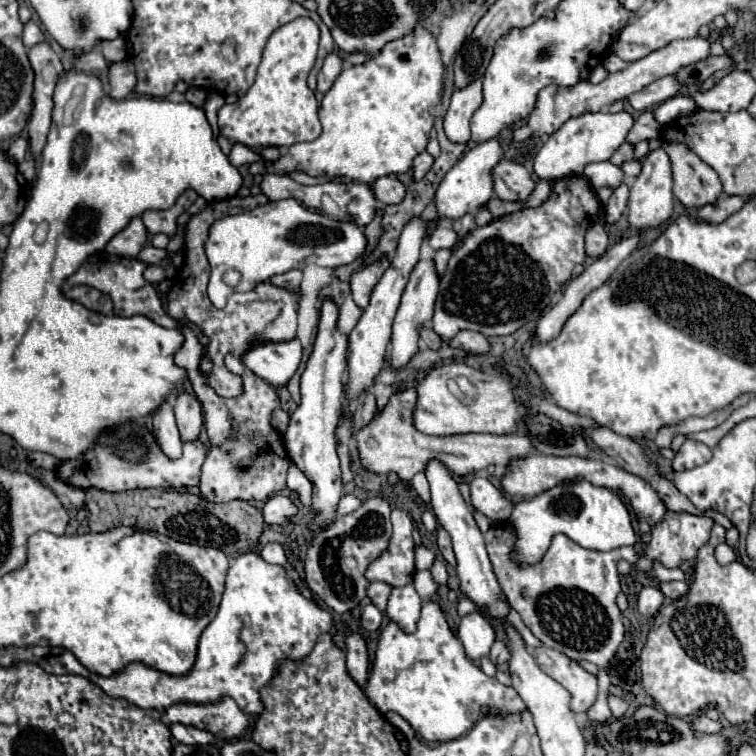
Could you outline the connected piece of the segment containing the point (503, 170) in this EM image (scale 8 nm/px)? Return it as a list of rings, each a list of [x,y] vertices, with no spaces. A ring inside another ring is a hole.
[[[501,159],[493,167],[491,177],[495,195],[505,201],[525,201],[535,187],[529,169],[519,161]]]

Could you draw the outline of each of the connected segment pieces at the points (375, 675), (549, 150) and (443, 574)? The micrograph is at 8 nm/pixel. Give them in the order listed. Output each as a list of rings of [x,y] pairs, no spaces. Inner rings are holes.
[[[431,599],[423,603],[415,633],[405,633],[395,621],[381,629],[365,695],[381,713],[399,713],[427,741],[449,741],[465,735],[479,721],[481,709],[487,705],[497,707],[501,715],[525,709],[513,687],[485,675],[467,657],[459,637],[449,629],[441,607]]]
[[[627,111],[619,113],[583,113],[581,117],[571,117],[565,121],[557,133],[549,135],[543,147],[533,159],[533,169],[537,177],[553,181],[567,177],[569,173],[583,173],[583,167],[593,161],[609,161],[609,157],[625,143],[629,129],[633,127],[633,117]]]
[[[435,559],[433,567],[431,567],[431,575],[433,575],[433,579],[435,579],[437,583],[441,583],[441,585],[445,585],[445,583],[447,583],[447,569],[445,569],[443,561]]]

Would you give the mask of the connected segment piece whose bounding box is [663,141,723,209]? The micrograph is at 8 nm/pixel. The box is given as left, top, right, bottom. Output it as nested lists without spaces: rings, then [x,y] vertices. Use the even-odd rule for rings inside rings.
[[[663,141],[663,149],[673,165],[673,193],[687,207],[703,207],[715,203],[723,187],[717,173],[705,165],[687,145]]]

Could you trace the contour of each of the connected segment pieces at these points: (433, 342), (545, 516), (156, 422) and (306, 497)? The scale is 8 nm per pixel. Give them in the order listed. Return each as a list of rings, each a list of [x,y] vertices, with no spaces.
[[[423,325],[423,327],[419,329],[419,337],[421,337],[421,341],[423,341],[427,347],[431,347],[431,349],[439,349],[439,345],[441,345],[439,335],[437,335],[429,325]]]
[[[573,481],[555,485],[531,499],[523,499],[513,505],[509,525],[515,533],[515,545],[511,559],[521,567],[541,563],[547,553],[551,539],[559,533],[567,535],[585,549],[611,551],[625,545],[637,543],[637,533],[631,525],[631,513],[619,495],[607,487],[597,487],[589,481]]]
[[[163,401],[157,407],[157,411],[153,411],[153,431],[167,457],[179,459],[183,455],[183,451],[181,451],[183,441],[181,441],[175,413],[173,413],[173,407],[169,401]]]
[[[289,467],[289,475],[287,475],[287,487],[295,489],[299,495],[299,501],[305,509],[309,509],[309,501],[311,501],[311,481],[295,467]]]

